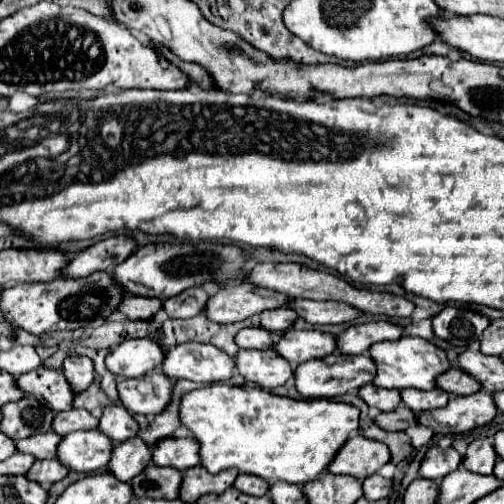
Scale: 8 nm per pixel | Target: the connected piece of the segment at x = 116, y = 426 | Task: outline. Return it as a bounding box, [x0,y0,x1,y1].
[99,406,139,442]

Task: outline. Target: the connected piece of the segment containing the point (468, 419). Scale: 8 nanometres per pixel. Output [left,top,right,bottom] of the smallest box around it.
[417,390,497,434]

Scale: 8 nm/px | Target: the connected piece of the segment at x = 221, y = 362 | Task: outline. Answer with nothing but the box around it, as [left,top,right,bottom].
[163,342,235,382]

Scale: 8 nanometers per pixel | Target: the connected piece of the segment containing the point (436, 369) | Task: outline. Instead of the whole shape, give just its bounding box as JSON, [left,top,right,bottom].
[369,336,451,390]

